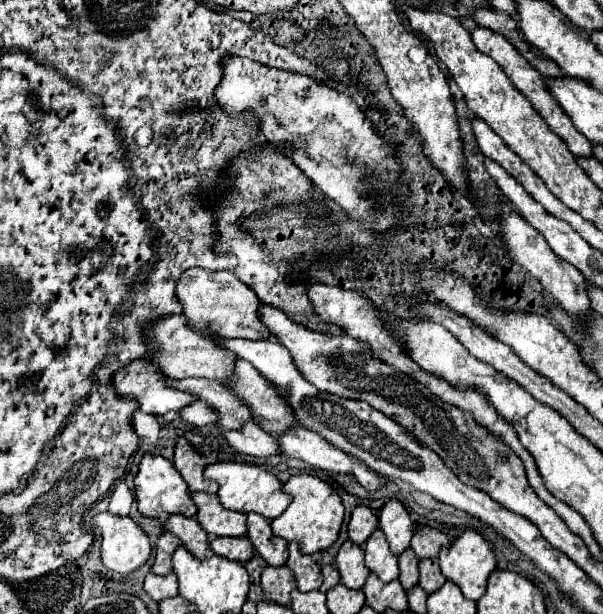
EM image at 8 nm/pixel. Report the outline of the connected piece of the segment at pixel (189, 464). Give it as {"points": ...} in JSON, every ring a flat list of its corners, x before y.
{"points":[[179,438,177,446,175,446,173,464,179,470,179,474,185,478,185,482,189,484,191,492,211,492,211,494,215,494,219,490,219,486,215,482,203,478,203,470,207,466,207,462,191,446,191,442,187,442,187,438]]}

